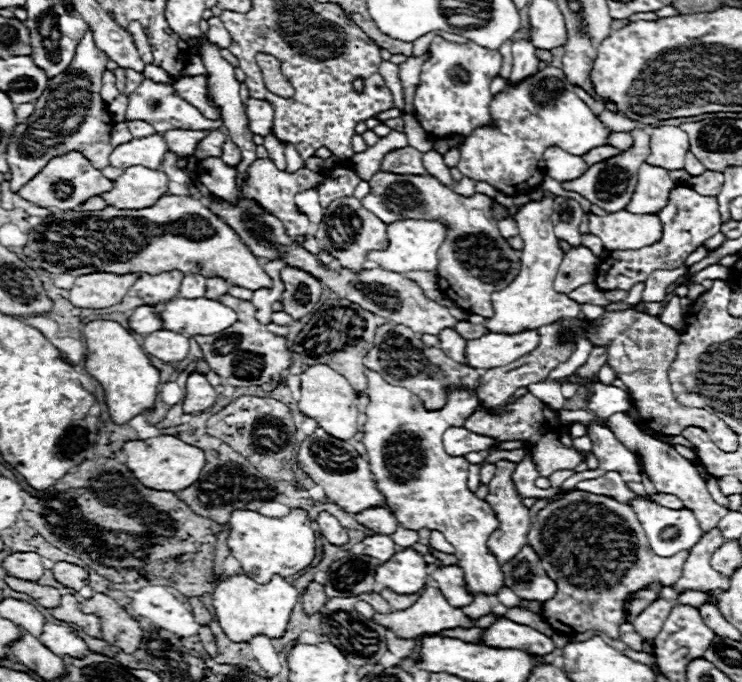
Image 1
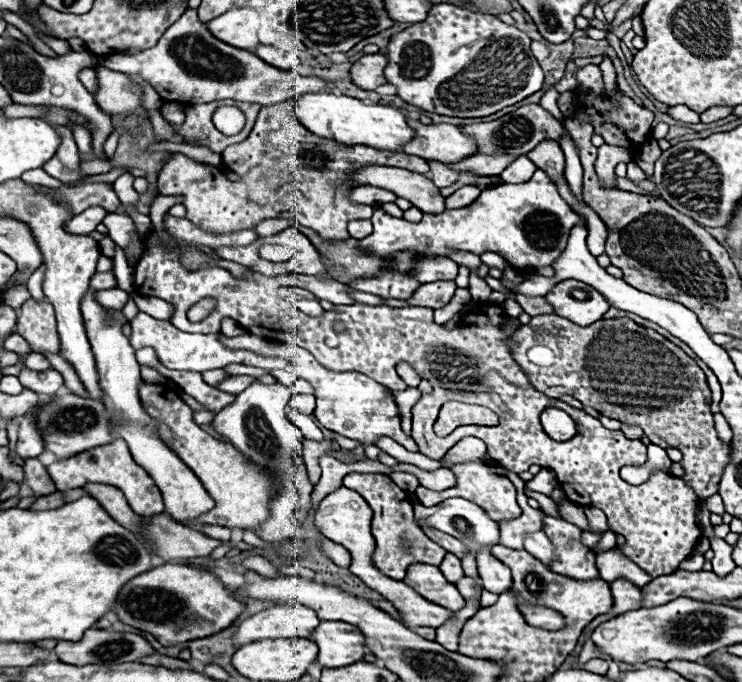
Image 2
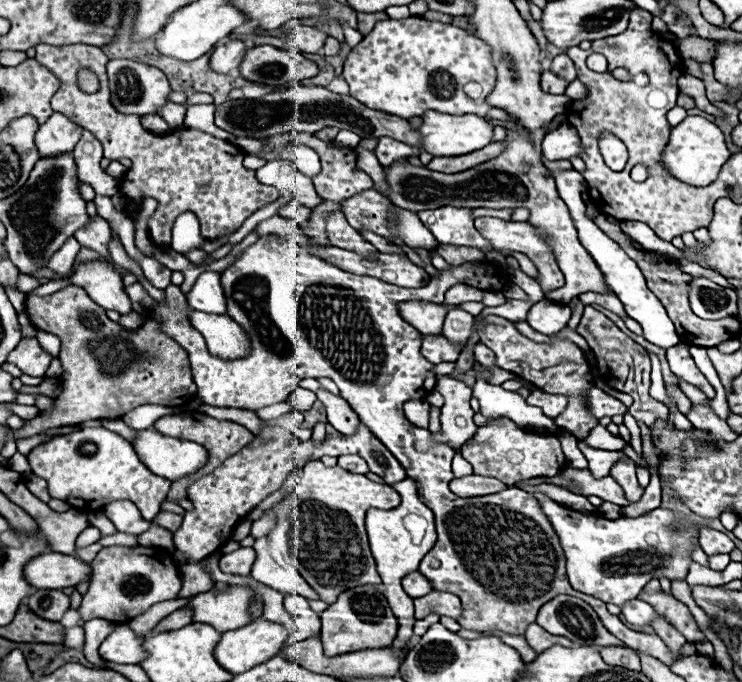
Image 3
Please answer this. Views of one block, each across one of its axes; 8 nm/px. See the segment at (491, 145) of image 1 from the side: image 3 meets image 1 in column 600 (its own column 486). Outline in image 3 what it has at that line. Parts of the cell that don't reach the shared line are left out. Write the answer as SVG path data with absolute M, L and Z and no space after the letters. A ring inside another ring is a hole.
M424 112L418 132L420 132L420 144L424 152L430 152L432 156L464 156L492 142L492 124L476 114L450 116L440 112Z

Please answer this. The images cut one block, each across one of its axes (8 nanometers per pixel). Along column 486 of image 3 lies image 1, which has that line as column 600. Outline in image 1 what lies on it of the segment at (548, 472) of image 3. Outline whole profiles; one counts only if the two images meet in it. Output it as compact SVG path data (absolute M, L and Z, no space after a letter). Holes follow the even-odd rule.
M590 422L586 424L588 436L592 436L592 454L598 460L596 472L588 472L586 476L596 478L604 476L604 472L620 472L624 482L642 482L644 472L638 464L638 458L624 448L616 436L602 424Z

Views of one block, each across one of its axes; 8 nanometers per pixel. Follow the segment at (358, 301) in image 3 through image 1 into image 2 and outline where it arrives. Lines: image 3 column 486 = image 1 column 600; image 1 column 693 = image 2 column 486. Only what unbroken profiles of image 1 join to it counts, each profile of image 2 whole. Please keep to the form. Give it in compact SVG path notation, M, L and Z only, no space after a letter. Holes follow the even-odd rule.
M536 170L528 182L500 184L482 194L466 208L444 210L442 214L424 214L422 222L414 224L404 218L394 218L382 208L372 214L374 232L358 240L360 252L376 254L380 258L392 258L396 252L412 250L418 256L450 256L454 250L472 254L496 252L508 260L510 266L524 274L532 274L536 268L552 266L566 248L568 232L580 224L570 206L560 198L556 184L546 172Z

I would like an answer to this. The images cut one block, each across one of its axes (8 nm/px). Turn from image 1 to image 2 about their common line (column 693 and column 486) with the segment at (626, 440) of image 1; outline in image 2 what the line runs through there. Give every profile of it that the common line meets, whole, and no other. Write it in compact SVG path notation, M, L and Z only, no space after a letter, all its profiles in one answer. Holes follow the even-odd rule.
M460 462L460 464L452 466L452 472L456 476L456 484L452 488L448 488L444 492L434 492L434 490L428 490L424 486L418 486L416 488L418 502L424 506L432 506L432 504L440 504L440 500L460 496L460 498L466 498L466 500L478 504L480 508L484 508L488 512L488 516L496 522L518 518L522 514L522 508L516 504L516 486L506 476L494 474L490 464L486 464L486 462Z

